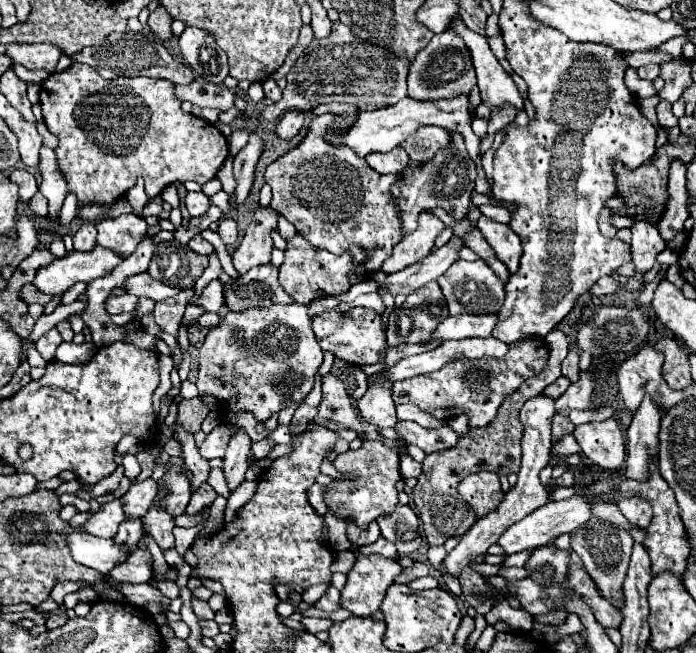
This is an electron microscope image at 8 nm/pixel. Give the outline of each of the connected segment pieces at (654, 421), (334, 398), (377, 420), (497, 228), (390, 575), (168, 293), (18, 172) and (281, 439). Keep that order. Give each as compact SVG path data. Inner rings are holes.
M644 396L642 406L634 412L628 428L628 458L626 458L626 478L646 480L648 460L658 454L658 430L660 412L650 396Z
M332 372L322 378L322 402L318 406L318 416L336 422L342 428L356 430L358 438L364 442L364 426L356 416L356 410L350 402L350 396L344 388L344 382Z
M376 380L368 386L366 394L358 400L358 412L364 422L370 422L374 426L390 426L394 428L398 418L392 402L392 384L384 380Z
M484 214L480 216L476 226L480 228L480 232L488 240L488 244L492 244L492 250L496 252L498 260L502 260L508 266L510 274L514 274L518 270L520 252L522 252L522 244L520 244L520 238L516 236L516 232L512 232L512 228L508 224L494 222Z
M380 554L358 556L342 590L342 608L348 608L354 616L372 616L380 610L386 588L402 570L398 558L384 558Z
M142 272L142 274L136 274L136 276L130 276L122 286L120 286L126 294L132 294L132 296L146 296L146 298L152 298L152 300L166 300L166 298L172 298L176 296L180 290L174 288L174 286L166 286L158 280L154 280L148 272Z
M14 168L10 172L10 180L14 184L18 184L20 188L20 200L28 202L36 192L38 192L38 184L36 184L36 178L30 170L24 170L24 168Z
M276 424L276 428L266 438L272 440L272 442L276 442L276 444L290 444L290 426Z

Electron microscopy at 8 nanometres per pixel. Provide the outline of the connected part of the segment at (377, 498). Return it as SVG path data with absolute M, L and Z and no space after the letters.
M380 440L364 442L358 450L348 450L340 454L334 460L334 466L338 472L344 474L342 480L336 480L332 488L326 490L326 504L334 510L336 516L342 520L356 520L360 528L368 528L372 520L376 520L382 514L388 514L398 504L398 490L396 482L400 480L398 472L398 452L390 446L386 446Z

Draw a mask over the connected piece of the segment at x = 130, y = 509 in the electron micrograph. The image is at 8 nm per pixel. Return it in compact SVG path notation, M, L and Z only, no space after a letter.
M146 478L142 482L134 480L130 490L120 498L124 504L126 518L142 518L146 516L148 508L152 506L152 500L158 492L158 482L154 478Z

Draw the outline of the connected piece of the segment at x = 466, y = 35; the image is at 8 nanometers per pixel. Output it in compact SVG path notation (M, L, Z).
M454 20L452 30L456 30L462 36L462 40L466 42L466 46L472 52L472 62L474 62L476 76L478 76L480 96L482 96L482 102L490 108L490 112L492 114L500 112L504 104L510 104L516 108L516 112L522 112L524 100L522 100L512 76L508 76L504 72L504 68L492 54L488 40L480 34L472 32L470 28L466 28L462 20Z

